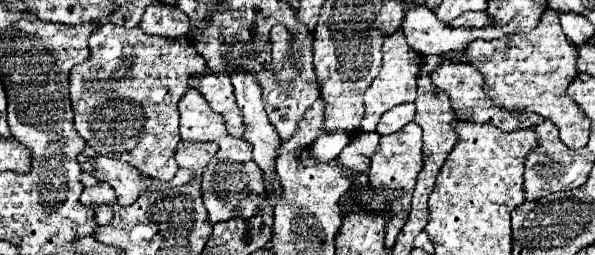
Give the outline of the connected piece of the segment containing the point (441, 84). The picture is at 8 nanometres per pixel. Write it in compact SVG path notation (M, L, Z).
M441 62L437 66L435 72L429 74L433 84L441 90L445 90L455 106L455 112L459 116L459 120L463 122L479 122L479 124L493 124L505 132L511 130L519 130L519 128L533 128L537 124L543 122L543 118L539 114L531 114L531 112L515 112L515 110L503 110L499 106L493 104L493 100L485 94L485 80L479 74L479 70L471 64L455 64L455 62Z

